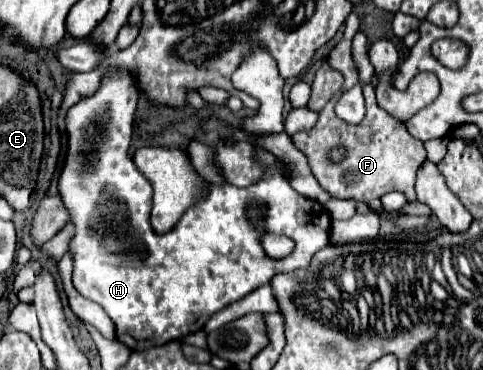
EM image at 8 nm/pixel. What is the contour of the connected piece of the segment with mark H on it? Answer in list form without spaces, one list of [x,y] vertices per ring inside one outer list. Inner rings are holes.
[[[108,68],[106,74],[102,74],[102,86],[96,90],[96,94],[92,94],[90,98],[82,98],[66,112],[68,148],[58,178],[58,194],[64,208],[68,210],[68,224],[74,226],[74,234],[68,244],[68,252],[74,264],[74,288],[106,310],[116,326],[116,340],[126,344],[130,350],[162,346],[170,340],[180,340],[186,334],[202,330],[214,312],[240,300],[262,284],[268,284],[270,278],[278,272],[306,268],[314,252],[328,246],[330,242],[328,210],[320,202],[294,192],[278,172],[278,158],[258,144],[254,146],[254,158],[264,168],[264,176],[260,178],[260,182],[248,188],[207,183],[208,196],[184,212],[184,218],[180,218],[180,222],[174,226],[174,232],[168,232],[164,236],[156,234],[150,226],[150,180],[134,166],[134,160],[128,156],[128,140],[132,138],[138,100],[140,90],[138,82],[134,82],[134,74],[126,74],[126,70],[114,70],[114,74],[110,74]],[[254,198],[262,198],[262,222],[250,222],[250,202],[254,202]],[[266,230],[270,230],[272,234],[286,234],[288,238],[294,238],[294,252],[288,254],[288,258],[270,258],[262,250],[262,234]]]

